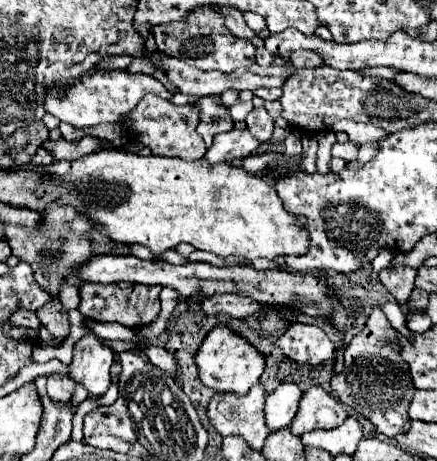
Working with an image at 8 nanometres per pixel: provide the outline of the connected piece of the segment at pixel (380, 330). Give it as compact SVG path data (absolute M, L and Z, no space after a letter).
M382 304L374 305L364 328L346 346L344 370L334 374L330 380L330 386L342 404L350 406L358 414L364 414L364 418L374 424L376 432L390 438L408 428L408 404L414 392L408 366L400 360L400 356L396 356L396 352L392 352L392 348L388 348L388 344L384 344L384 340L392 340L392 336L394 330L382 312Z

